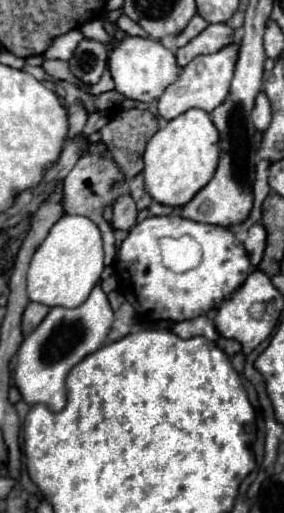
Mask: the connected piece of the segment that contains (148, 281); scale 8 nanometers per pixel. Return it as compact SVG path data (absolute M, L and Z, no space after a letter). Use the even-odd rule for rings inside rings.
M165 215L165 217L147 217L135 227L131 227L127 239L119 247L119 259L115 261L115 271L119 275L119 289L125 299L137 307L139 313L151 315L151 319L171 319L171 321L185 321L207 311L215 309L235 287L247 279L251 271L251 263L247 259L247 251L237 241L229 227L197 223L185 219L181 215ZM163 237L195 237L203 247L203 261L197 269L187 273L173 273L169 267L161 263L161 249L159 239Z

